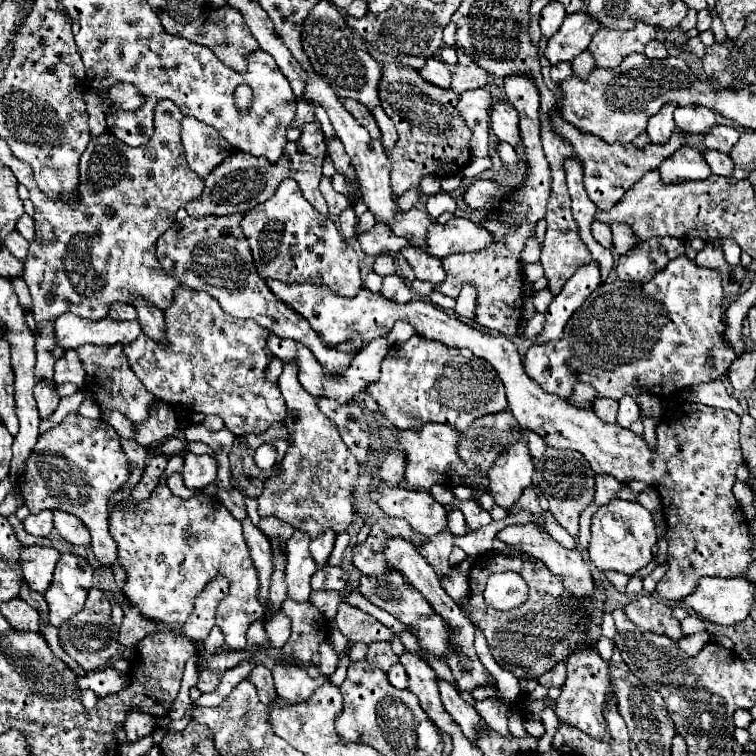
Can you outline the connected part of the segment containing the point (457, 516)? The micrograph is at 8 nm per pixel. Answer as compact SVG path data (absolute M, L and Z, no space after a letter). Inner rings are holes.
M458 509L447 514L447 525L455 536L462 536L468 531L464 516Z

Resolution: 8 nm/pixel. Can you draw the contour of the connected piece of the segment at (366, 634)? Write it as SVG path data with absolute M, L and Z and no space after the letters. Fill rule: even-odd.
M342 602L338 606L336 618L334 622L330 622L330 626L338 632L342 632L342 636L348 642L364 642L364 644L372 644L372 642L392 642L394 636L400 634L390 634L390 630L386 626L382 626L378 620L374 620L372 616L364 614L362 610Z

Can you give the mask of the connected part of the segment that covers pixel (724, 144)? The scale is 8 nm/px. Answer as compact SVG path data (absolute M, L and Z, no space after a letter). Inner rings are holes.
M714 126L704 136L704 148L718 150L718 152L730 152L732 146L738 142L740 132L732 126Z

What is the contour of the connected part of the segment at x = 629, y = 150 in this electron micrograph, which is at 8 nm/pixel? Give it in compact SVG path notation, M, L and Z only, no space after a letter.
M554 110L552 114L552 126L578 152L582 166L584 166L586 194L596 204L598 210L610 210L626 194L626 190L636 184L636 180L640 180L650 170L658 170L662 160L666 160L670 154L676 152L676 148L682 148L686 144L686 136L680 134L680 130L676 128L666 144L648 144L646 148L636 148L634 144L606 144L592 134L580 134L580 130L576 130L572 124L560 118L558 110Z

